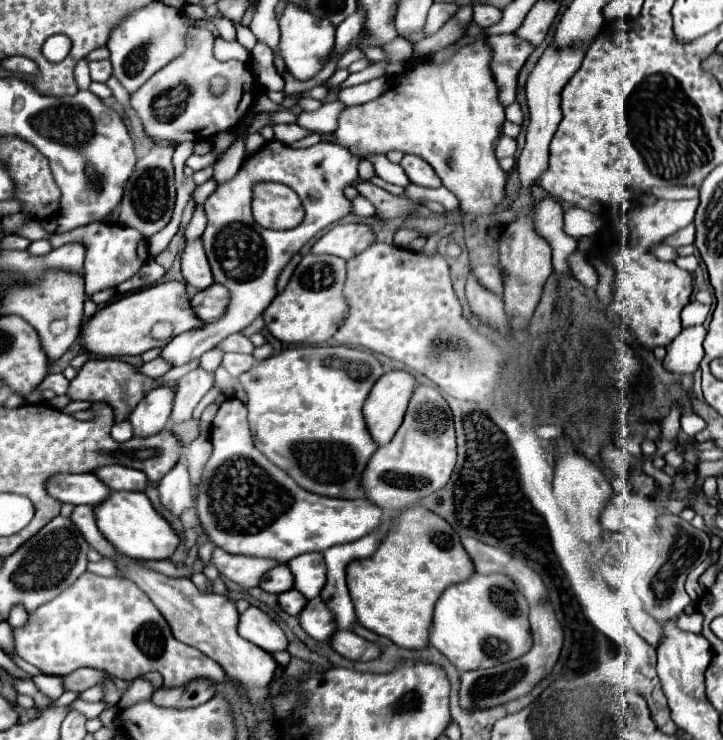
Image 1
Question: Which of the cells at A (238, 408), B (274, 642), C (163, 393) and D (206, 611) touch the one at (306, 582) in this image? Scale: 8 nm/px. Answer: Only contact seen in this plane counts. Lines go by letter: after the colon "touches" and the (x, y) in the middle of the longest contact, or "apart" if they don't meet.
A: touches (302, 553)
B: apart
C: apart
D: apart

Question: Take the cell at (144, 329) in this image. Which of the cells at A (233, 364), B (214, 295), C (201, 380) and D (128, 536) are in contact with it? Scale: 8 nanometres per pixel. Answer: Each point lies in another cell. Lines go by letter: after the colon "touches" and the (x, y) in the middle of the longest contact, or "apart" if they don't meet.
A: apart
B: touches (194, 311)
C: apart
D: apart

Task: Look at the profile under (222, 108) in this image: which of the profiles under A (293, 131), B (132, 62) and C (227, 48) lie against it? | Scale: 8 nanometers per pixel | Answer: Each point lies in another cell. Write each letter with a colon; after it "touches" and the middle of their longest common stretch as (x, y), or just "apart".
A: apart
B: touches (171, 60)
C: touches (227, 60)

